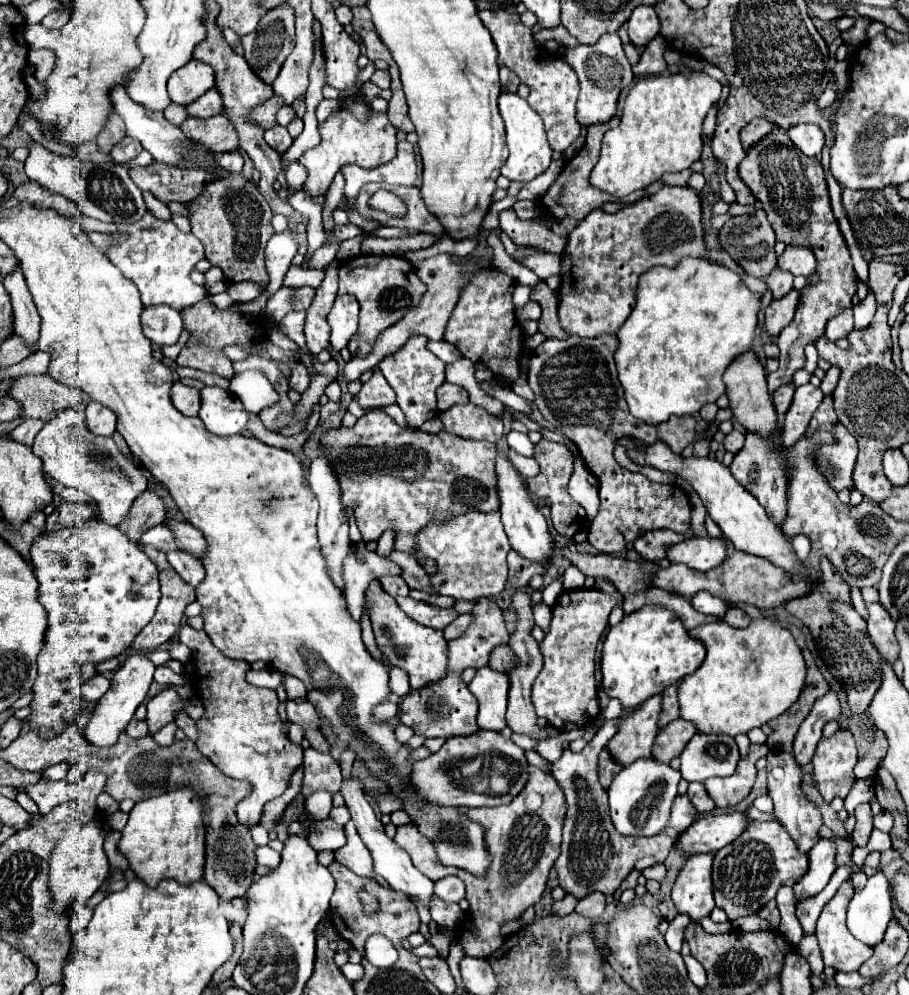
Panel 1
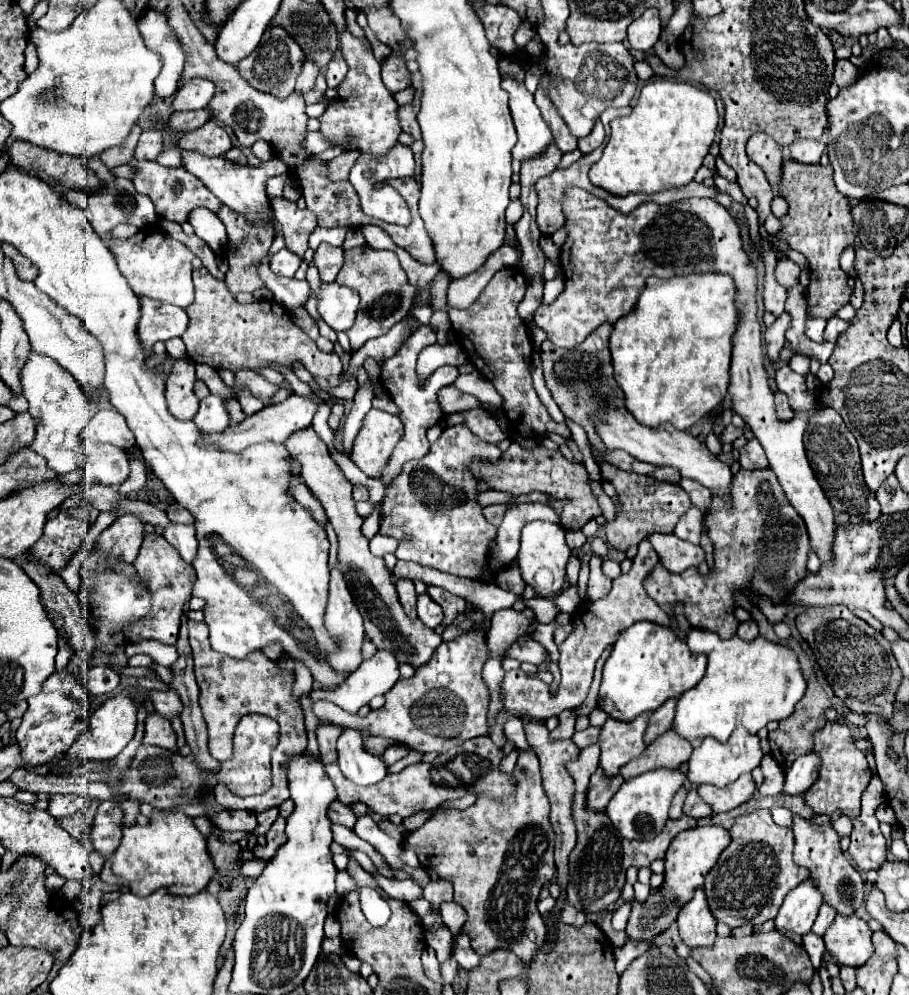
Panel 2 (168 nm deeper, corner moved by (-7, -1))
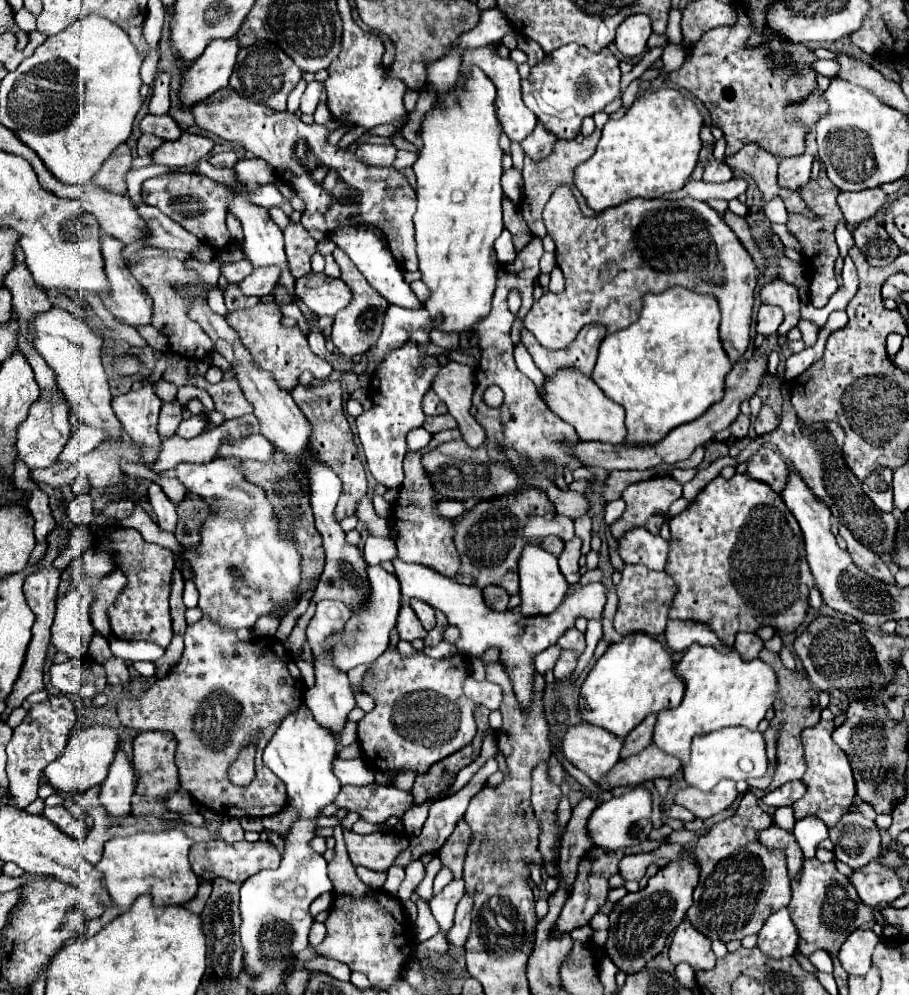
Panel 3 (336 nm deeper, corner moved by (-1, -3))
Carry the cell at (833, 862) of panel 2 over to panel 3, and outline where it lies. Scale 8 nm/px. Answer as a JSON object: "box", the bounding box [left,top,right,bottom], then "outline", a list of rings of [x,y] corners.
{"box":[788,858,886,956],"outline":[[[802,858],[802,872],[792,880],[792,900],[788,908],[800,934],[798,950],[806,956],[814,950],[830,950],[836,954],[842,940],[846,940],[854,928],[860,928],[870,920],[886,926],[876,908],[862,904],[850,880],[838,872],[836,862],[820,862],[818,858]]]}

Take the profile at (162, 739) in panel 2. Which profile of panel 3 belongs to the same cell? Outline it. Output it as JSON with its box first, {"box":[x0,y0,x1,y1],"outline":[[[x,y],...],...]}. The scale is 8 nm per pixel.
{"box":[134,732,178,798],"outline":[[[140,732],[134,738],[134,768],[138,776],[136,792],[142,796],[160,796],[168,798],[178,790],[178,768],[174,764],[176,740],[170,732]]]}

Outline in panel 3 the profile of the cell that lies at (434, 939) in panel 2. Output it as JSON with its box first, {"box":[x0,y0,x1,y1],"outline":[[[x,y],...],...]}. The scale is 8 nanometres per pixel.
{"box":[432,868,452,894],"outline":[[[442,868],[436,878],[434,878],[434,888],[432,888],[432,894],[438,894],[446,884],[452,882],[452,876],[450,876],[450,870],[448,868]]]}

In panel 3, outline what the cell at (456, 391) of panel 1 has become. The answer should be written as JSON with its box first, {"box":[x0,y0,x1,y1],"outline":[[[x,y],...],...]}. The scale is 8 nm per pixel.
{"box":[422,390,448,416],"outline":[[[430,390],[424,400],[422,400],[422,410],[428,414],[428,416],[438,416],[438,414],[446,414],[448,408],[444,406],[444,402],[438,398],[438,394],[434,390]]]}

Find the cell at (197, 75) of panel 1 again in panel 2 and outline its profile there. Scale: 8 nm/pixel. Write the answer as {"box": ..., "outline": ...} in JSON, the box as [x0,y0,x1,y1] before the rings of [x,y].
{"box":[172,78,214,110],"outline":[[[194,78],[188,84],[182,84],[178,90],[172,108],[174,110],[194,110],[194,108],[206,108],[210,98],[214,96],[214,84],[202,78]]]}

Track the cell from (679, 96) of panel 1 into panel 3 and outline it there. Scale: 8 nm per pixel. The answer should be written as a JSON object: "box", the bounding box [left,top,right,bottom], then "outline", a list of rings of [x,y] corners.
{"box":[574,88,704,212],"outline":[[[650,88],[620,118],[602,128],[598,148],[586,164],[580,164],[574,182],[592,210],[602,212],[630,198],[660,198],[686,184],[702,148],[700,130],[704,116],[698,106],[674,88]]]}

